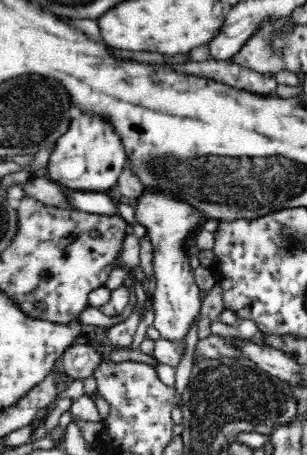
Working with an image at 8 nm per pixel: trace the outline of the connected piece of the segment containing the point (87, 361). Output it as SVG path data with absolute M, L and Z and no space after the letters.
M87 339L79 340L62 355L62 371L71 381L83 381L94 375L101 362L99 350L87 344Z

